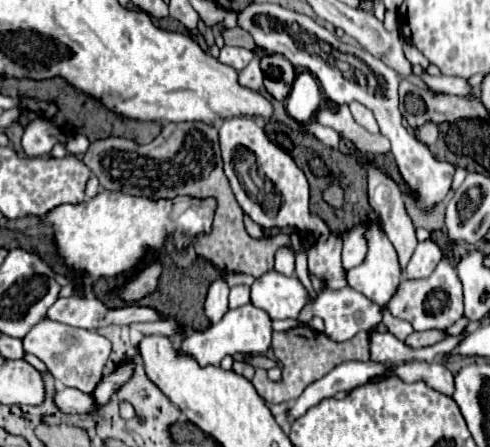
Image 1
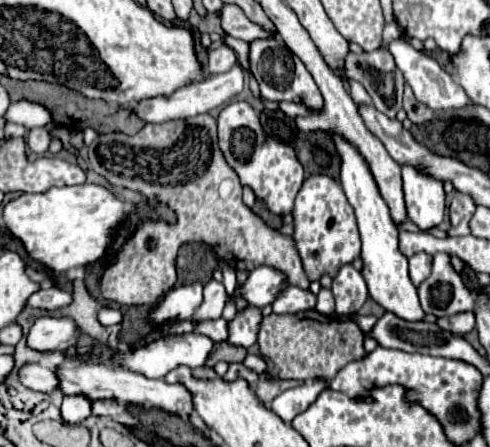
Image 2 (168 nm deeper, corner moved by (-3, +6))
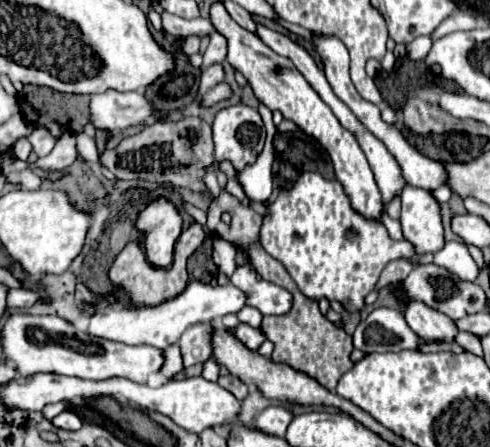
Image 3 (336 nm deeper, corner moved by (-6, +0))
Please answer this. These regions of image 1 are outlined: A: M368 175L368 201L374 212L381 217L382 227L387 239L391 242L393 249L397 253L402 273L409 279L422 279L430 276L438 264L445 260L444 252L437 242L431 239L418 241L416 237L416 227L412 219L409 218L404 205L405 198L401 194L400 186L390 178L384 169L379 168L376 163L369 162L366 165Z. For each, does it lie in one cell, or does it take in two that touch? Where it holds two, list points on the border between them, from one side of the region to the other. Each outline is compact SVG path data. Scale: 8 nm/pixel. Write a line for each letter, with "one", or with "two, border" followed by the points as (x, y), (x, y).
A: two, border (418, 241), (406, 265), (404, 274)

